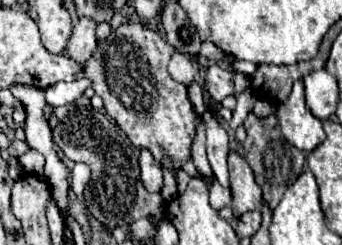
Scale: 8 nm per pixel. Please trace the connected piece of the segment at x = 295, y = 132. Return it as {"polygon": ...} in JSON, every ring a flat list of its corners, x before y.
{"polygon":[[294,82,294,88,284,104,278,106,278,120,282,120,282,136,302,152,312,152,326,138,322,122,304,104,304,84]]}

